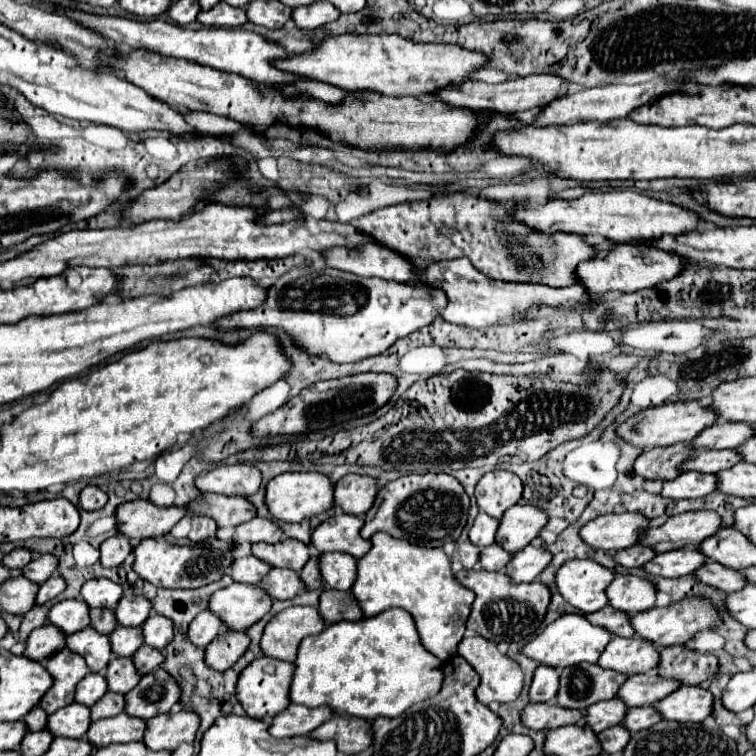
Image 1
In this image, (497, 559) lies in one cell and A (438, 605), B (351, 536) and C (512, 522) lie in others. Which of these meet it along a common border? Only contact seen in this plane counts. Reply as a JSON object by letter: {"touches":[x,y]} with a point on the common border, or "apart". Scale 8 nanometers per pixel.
{"A":"apart","B":"apart","C":{"touches":[503,548]}}

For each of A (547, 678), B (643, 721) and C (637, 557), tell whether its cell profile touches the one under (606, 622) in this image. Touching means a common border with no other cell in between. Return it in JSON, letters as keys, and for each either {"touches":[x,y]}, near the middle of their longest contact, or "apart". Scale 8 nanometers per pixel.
{"A":"apart","B":"apart","C":"apart"}

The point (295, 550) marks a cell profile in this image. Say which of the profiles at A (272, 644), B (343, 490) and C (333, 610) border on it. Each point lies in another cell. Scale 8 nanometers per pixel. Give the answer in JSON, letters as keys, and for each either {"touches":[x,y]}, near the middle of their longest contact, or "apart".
{"A":"apart","B":"apart","C":"apart"}

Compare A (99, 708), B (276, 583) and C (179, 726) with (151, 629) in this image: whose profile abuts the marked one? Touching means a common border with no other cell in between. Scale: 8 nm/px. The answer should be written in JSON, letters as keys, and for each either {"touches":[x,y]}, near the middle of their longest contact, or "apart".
{"A":"apart","B":"apart","C":"apart"}

